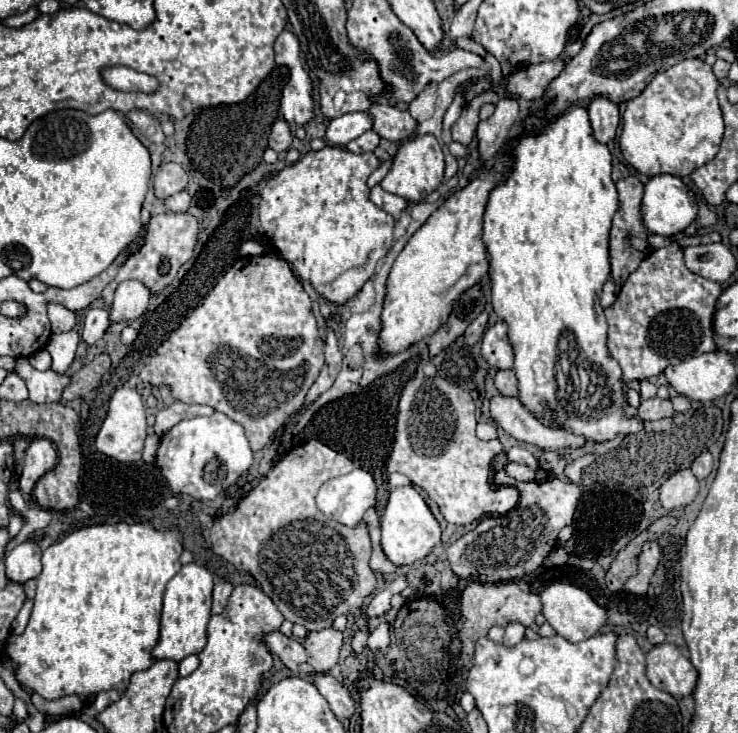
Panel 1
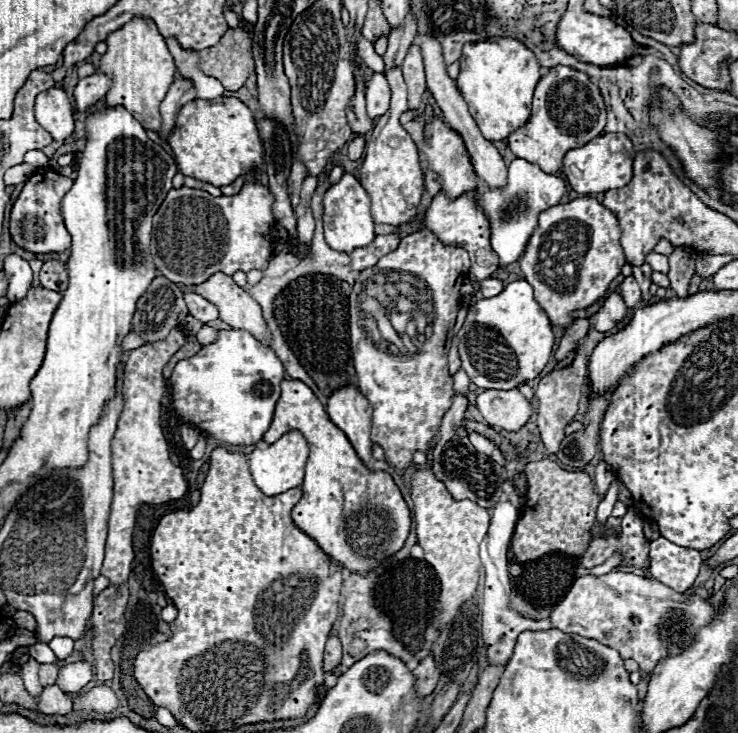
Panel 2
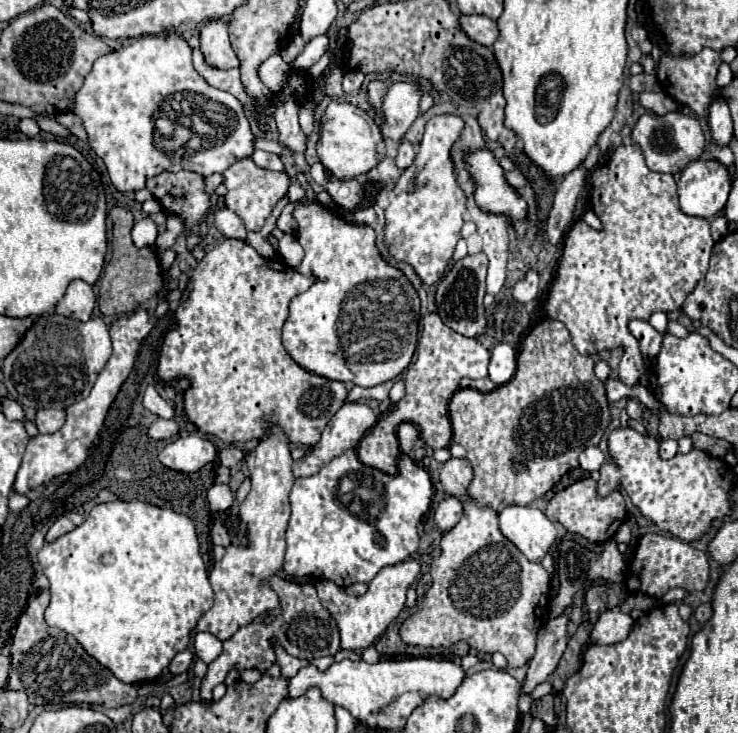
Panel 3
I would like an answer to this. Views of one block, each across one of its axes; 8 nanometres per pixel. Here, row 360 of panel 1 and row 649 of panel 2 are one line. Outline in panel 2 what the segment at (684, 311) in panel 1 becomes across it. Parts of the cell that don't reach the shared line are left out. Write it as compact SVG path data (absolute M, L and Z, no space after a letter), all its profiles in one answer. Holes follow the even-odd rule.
M608 572L604 576L584 574L584 576L576 578L574 584L570 586L570 590L566 592L566 596L562 598L562 602L552 608L550 622L554 628L558 628L562 632L574 632L584 638L594 638L594 640L602 642L604 646L616 648L624 660L626 658L636 660L640 664L640 670L650 674L654 670L654 666L658 664L658 660L672 656L672 654L680 654L692 642L694 634L704 624L708 624L714 616L716 616L716 608L710 606L700 596L678 594L652 578L626 574L626 572Z

